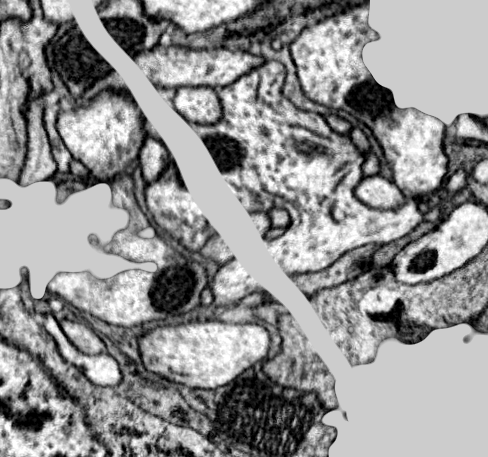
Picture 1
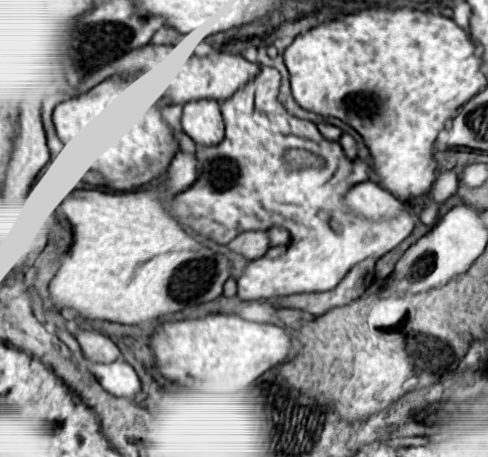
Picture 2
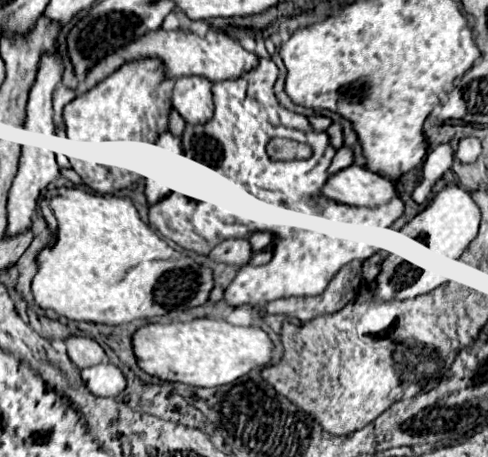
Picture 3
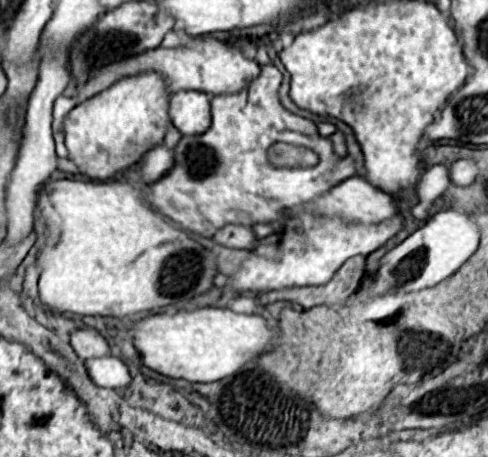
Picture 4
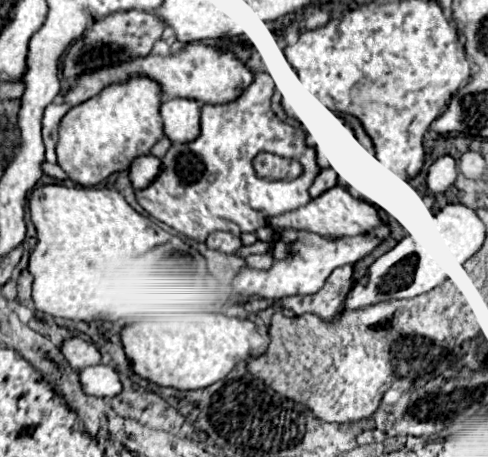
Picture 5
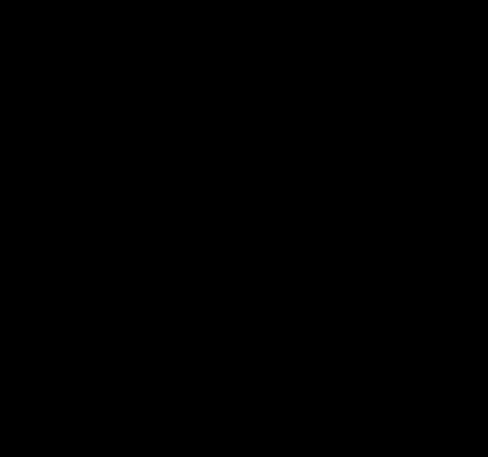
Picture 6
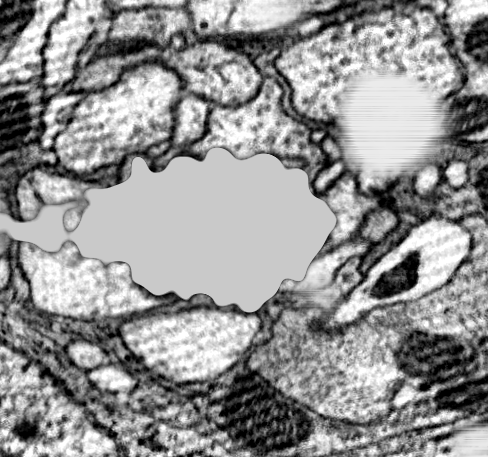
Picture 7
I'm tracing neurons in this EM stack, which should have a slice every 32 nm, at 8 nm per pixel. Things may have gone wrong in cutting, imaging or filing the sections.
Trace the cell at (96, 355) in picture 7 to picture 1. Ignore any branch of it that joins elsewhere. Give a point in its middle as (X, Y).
(89, 343)

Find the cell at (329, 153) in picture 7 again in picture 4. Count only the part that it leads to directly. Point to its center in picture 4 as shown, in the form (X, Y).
(339, 143)

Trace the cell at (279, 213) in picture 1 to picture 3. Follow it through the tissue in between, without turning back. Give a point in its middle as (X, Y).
(259, 242)

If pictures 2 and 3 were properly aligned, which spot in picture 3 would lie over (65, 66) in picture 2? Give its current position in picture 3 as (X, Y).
(72, 59)

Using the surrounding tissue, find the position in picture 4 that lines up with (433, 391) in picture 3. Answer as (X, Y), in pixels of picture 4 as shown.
(439, 375)

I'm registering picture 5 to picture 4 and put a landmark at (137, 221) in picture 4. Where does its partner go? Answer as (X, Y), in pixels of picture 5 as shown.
(132, 225)

